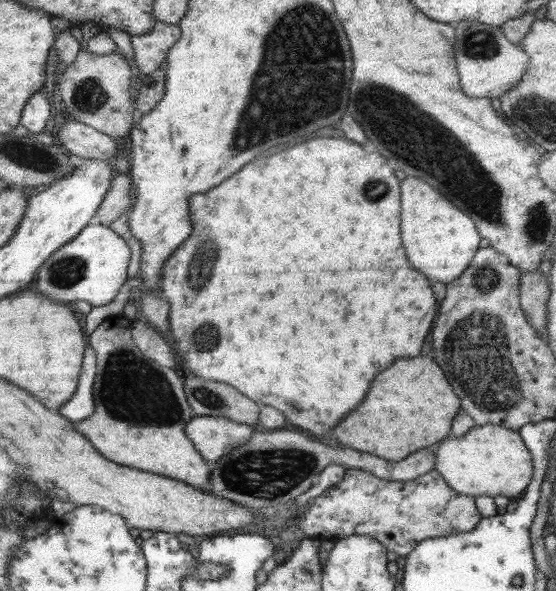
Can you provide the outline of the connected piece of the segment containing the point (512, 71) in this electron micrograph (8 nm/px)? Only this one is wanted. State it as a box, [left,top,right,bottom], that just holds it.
[454,22,529,98]

